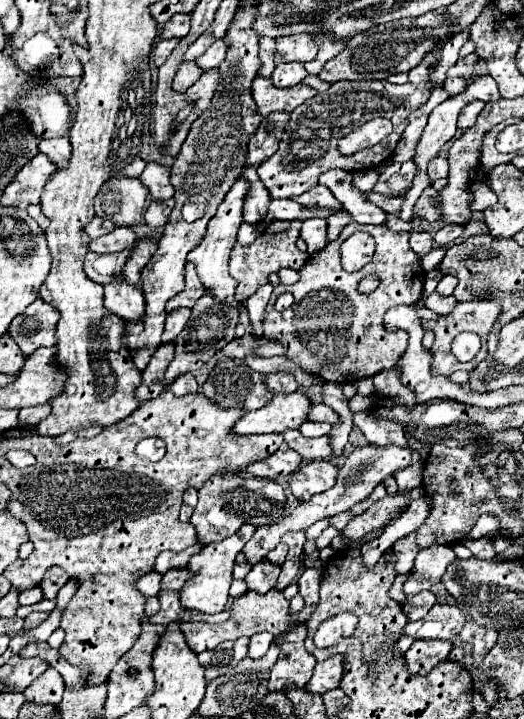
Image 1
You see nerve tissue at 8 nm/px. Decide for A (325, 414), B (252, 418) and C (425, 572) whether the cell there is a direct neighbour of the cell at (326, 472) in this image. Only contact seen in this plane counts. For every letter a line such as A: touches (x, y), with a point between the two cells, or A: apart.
A: apart
B: apart
C: apart

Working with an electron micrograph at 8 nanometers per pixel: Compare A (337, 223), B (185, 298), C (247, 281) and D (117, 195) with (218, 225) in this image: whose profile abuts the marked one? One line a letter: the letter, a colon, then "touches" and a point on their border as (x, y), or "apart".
A: apart
B: touches (197, 274)
C: touches (233, 277)
D: apart

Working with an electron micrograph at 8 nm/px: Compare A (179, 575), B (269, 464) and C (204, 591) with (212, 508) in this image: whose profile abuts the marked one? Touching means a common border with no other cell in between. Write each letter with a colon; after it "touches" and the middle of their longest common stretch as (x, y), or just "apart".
A: apart
B: touches (266, 478)
C: touches (231, 534)

